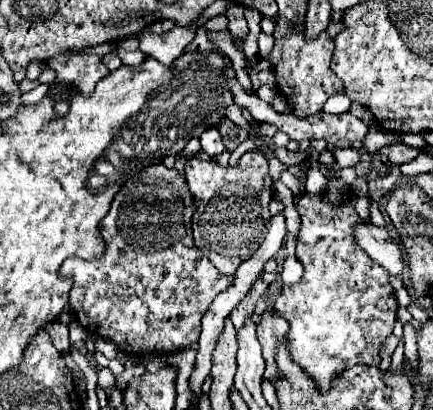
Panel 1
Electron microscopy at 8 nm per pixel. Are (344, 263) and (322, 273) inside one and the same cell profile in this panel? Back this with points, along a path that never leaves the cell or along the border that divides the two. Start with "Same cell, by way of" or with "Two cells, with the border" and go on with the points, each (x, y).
Same cell, by way of (319, 277)

